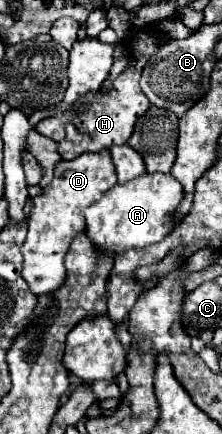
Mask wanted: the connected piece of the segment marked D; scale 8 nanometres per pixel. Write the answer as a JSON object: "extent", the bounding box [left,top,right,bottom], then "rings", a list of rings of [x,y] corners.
{"extent":[21,151,117,295],"rings":[[[109,151],[85,153],[71,161],[59,161],[55,167],[53,181],[43,189],[41,195],[33,197],[33,211],[29,215],[27,239],[21,247],[23,253],[23,279],[29,283],[35,295],[49,295],[65,283],[65,265],[63,259],[69,251],[71,241],[85,229],[83,211],[101,199],[117,183],[115,167],[111,163]]]}

